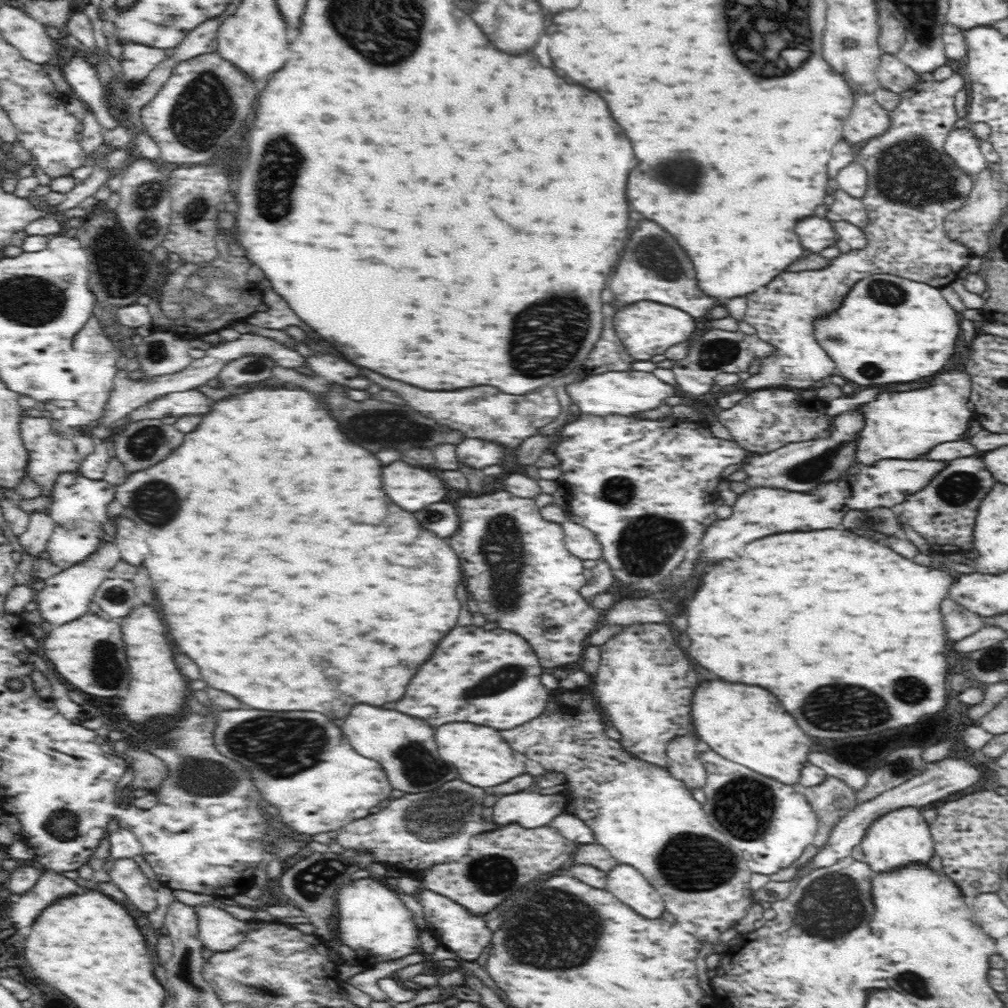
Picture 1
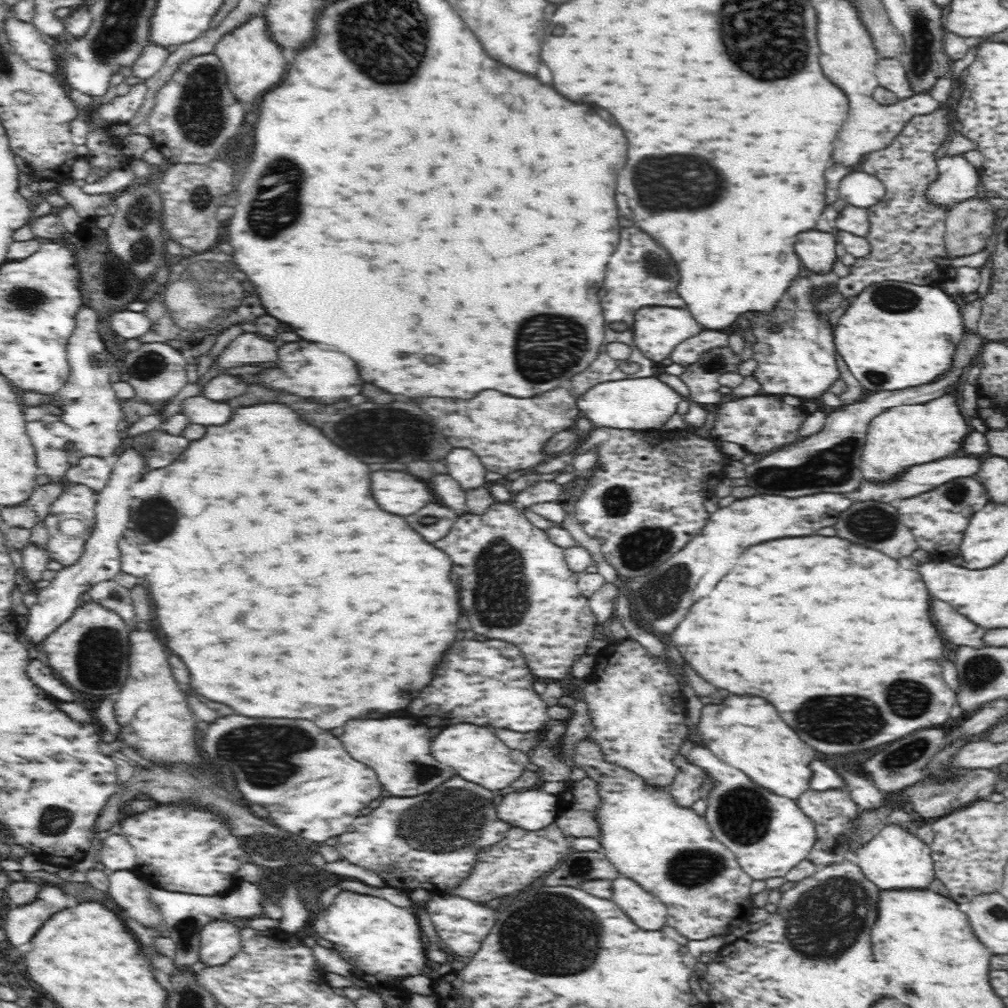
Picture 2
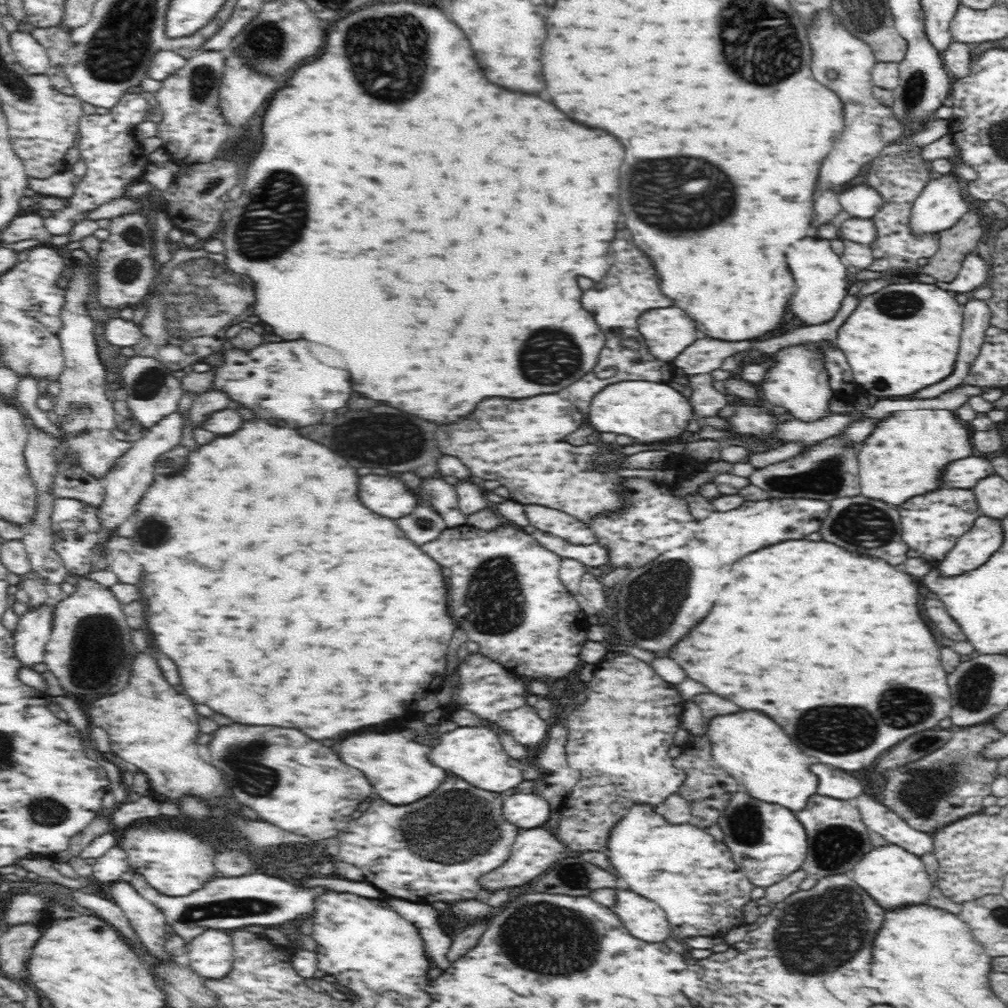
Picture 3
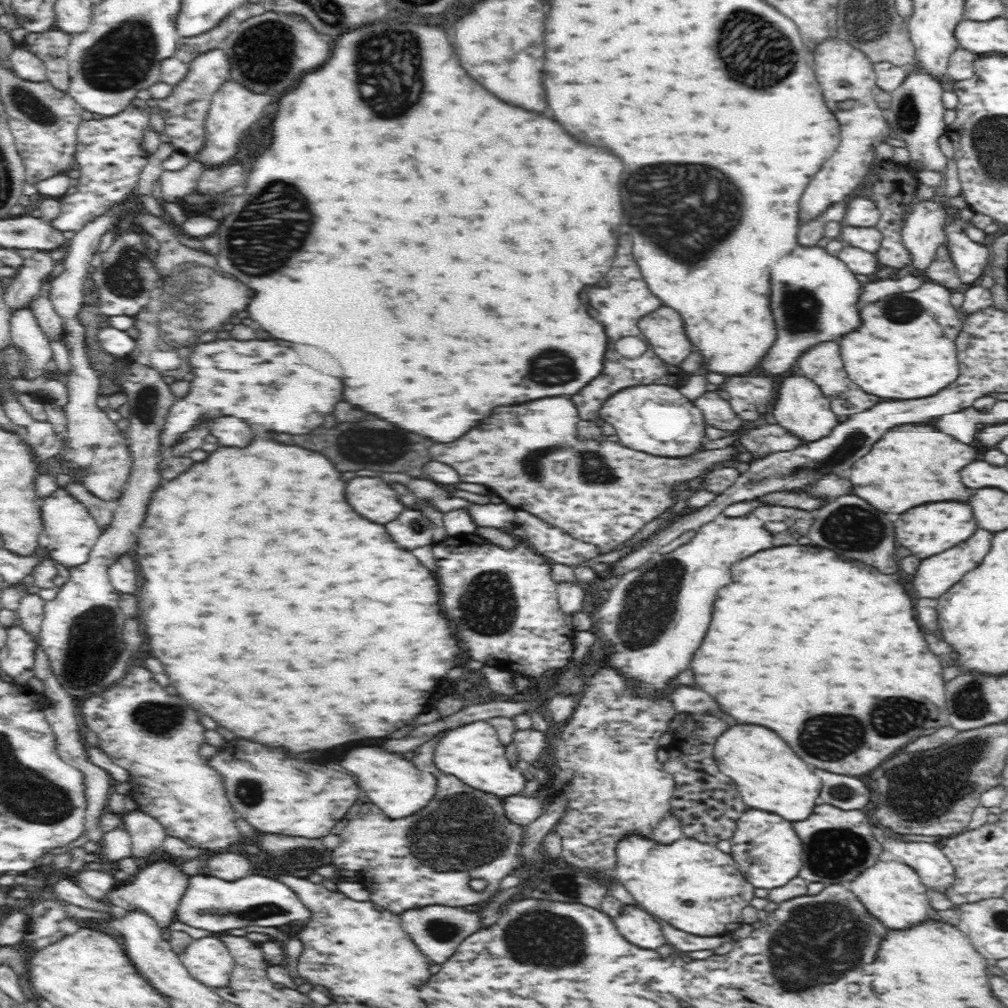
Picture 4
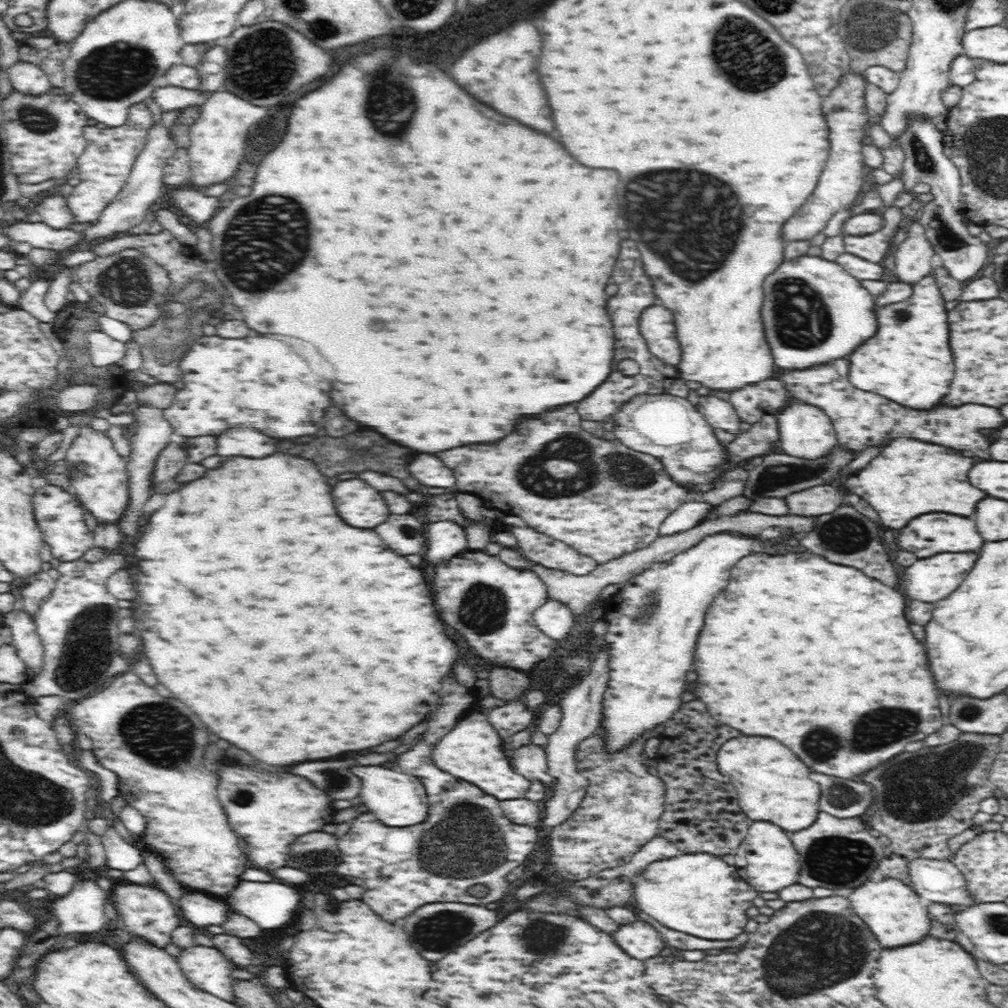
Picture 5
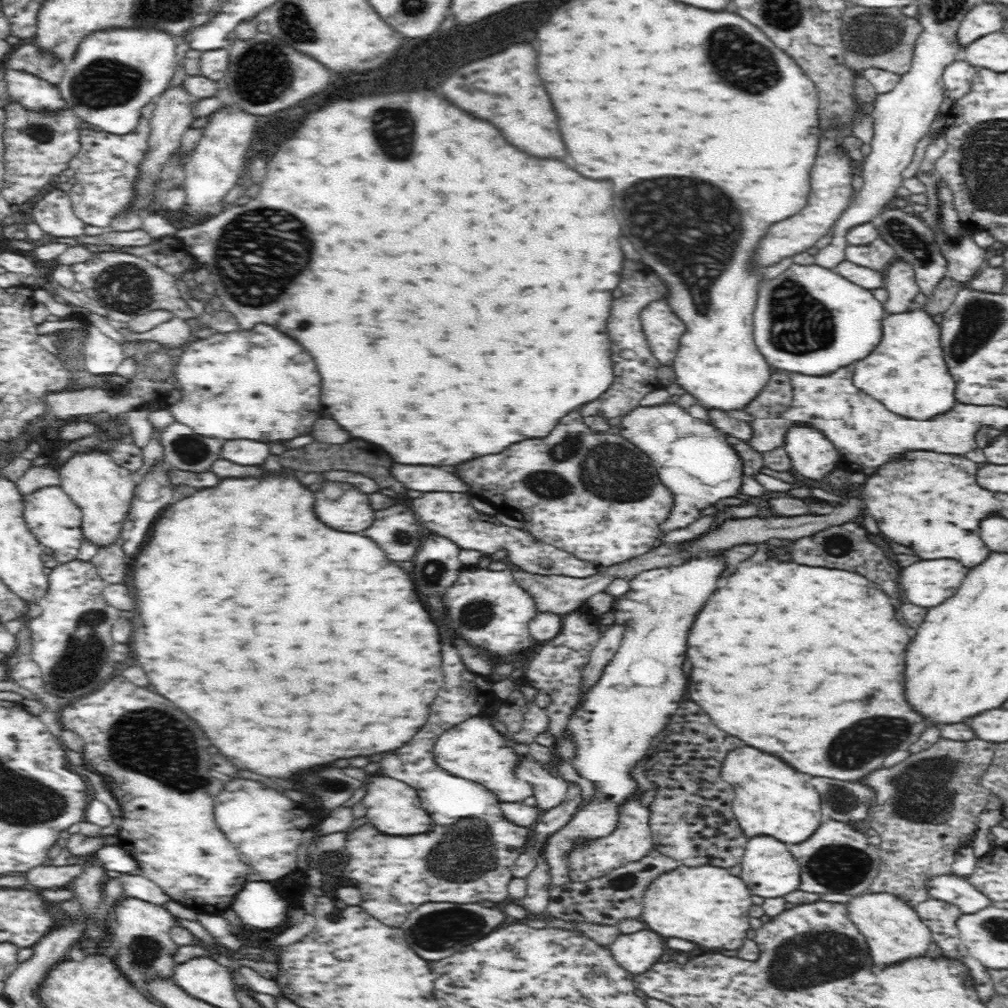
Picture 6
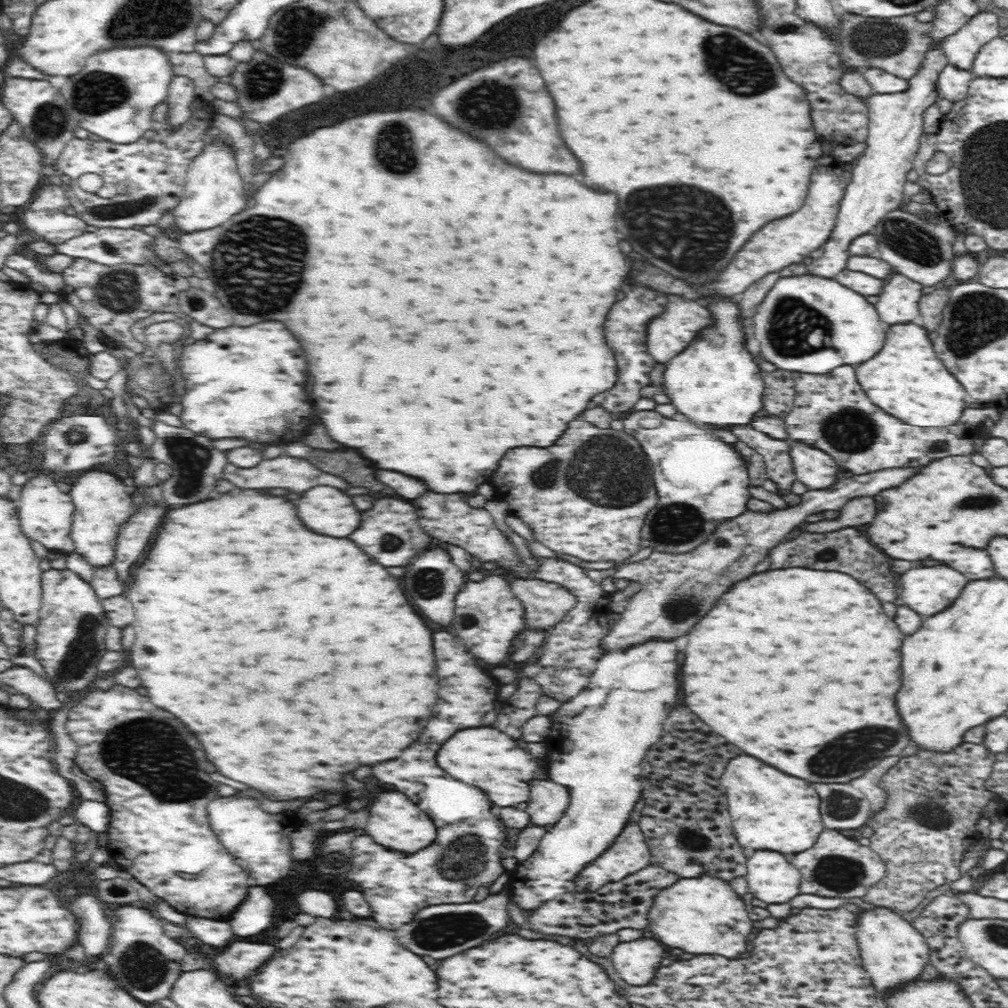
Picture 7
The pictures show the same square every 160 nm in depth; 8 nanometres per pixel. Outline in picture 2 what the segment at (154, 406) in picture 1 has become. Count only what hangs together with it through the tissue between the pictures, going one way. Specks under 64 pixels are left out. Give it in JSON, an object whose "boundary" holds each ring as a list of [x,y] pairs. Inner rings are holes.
{"boundary":[[[203,394],[185,398],[181,402],[181,411],[191,423],[204,426],[220,426],[226,424],[232,416],[232,408],[222,402],[206,402]]]}

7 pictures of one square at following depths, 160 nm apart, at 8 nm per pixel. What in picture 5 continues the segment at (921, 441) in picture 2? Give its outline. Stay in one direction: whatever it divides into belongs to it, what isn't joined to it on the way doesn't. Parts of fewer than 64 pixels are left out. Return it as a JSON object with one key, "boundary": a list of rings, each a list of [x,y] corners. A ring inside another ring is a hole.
{"boundary":[[[914,438],[886,442],[880,456],[873,458],[864,468],[847,474],[841,479],[840,486],[867,500],[880,516],[880,522],[894,530],[904,528],[912,518],[928,512],[971,517],[978,500],[984,498],[984,492],[968,482],[968,470],[976,460],[962,456],[956,450],[946,450],[946,446],[922,444],[924,442],[914,442]]]}

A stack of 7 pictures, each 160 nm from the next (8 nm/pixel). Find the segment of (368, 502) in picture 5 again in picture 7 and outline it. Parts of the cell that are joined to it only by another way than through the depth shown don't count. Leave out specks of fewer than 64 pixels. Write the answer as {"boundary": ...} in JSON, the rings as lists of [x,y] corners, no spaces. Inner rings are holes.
{"boundary":[[[314,486],[296,504],[300,520],[318,534],[346,538],[360,522],[352,498],[333,486]]]}

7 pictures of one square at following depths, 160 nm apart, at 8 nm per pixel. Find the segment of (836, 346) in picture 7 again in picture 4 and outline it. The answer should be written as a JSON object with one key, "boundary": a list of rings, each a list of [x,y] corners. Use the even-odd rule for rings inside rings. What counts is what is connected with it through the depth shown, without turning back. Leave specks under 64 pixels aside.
{"boundary":[[[796,245],[796,249],[780,259],[776,270],[772,270],[772,312],[776,318],[778,338],[770,348],[770,354],[762,358],[762,374],[775,377],[789,373],[804,350],[816,342],[834,340],[836,336],[848,334],[861,324],[858,296],[864,284],[837,257],[828,254],[824,247]]]}

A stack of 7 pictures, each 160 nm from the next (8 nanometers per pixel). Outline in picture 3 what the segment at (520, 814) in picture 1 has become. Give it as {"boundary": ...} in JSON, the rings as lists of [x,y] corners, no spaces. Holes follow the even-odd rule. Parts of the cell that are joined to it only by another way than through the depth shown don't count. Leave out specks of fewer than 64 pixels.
{"boundary":[[[512,794],[504,798],[500,808],[508,822],[519,829],[547,826],[550,820],[550,804],[538,794]]]}

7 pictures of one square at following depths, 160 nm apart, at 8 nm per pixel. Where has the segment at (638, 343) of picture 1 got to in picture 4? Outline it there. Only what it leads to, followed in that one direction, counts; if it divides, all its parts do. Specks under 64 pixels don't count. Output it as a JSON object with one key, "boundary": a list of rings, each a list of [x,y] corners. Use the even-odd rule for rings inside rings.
{"boundary":[[[668,306],[644,316],[637,326],[648,347],[669,365],[678,366],[694,348],[683,330],[682,317]]]}

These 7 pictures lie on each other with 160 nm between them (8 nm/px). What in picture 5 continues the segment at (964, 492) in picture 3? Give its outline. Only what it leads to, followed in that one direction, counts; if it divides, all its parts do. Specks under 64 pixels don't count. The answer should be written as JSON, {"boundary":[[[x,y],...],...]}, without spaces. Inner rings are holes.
{"boundary":[[[926,514],[918,522],[910,522],[906,530],[900,530],[900,546],[912,552],[919,559],[928,558],[940,553],[966,553],[980,550],[985,540],[978,533],[975,519],[971,517],[946,518],[946,514]]]}

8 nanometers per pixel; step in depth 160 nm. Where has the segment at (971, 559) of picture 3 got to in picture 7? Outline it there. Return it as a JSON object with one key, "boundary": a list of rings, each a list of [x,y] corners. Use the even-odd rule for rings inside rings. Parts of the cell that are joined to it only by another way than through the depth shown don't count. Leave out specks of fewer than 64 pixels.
{"boundary":[[[946,564],[911,568],[900,576],[900,598],[923,617],[948,608],[958,598],[969,578]]]}

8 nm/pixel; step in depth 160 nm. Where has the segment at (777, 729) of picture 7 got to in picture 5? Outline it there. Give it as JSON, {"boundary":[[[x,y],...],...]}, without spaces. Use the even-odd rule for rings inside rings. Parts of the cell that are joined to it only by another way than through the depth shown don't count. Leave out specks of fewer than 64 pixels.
{"boundary":[[[788,552],[788,554],[750,554],[734,566],[730,584],[722,590],[712,606],[706,612],[706,624],[700,632],[694,656],[694,668],[698,672],[698,680],[694,682],[696,696],[706,702],[710,714],[718,722],[732,726],[740,734],[748,736],[770,736],[778,742],[786,744],[811,771],[828,774],[838,778],[852,780],[858,774],[868,773],[880,764],[904,752],[906,745],[917,740],[925,740],[928,735],[937,732],[946,724],[938,708],[938,694],[934,694],[934,686],[930,686],[930,678],[926,678],[926,670],[922,670],[922,644],[914,638],[910,624],[904,616],[906,602],[900,592],[890,586],[882,586],[882,582],[868,578],[860,570],[850,566],[838,566],[826,562],[826,558],[814,558],[812,554]]]}

